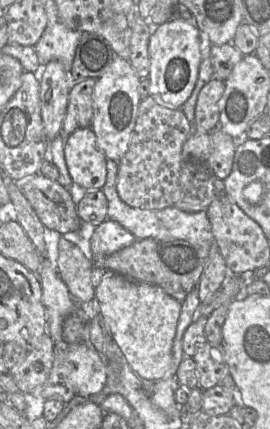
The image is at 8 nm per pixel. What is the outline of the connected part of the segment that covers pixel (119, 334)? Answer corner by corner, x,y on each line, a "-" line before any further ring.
105,271
95,288
100,315
132,371
143,381
162,379
172,365
172,346
181,303
162,288

